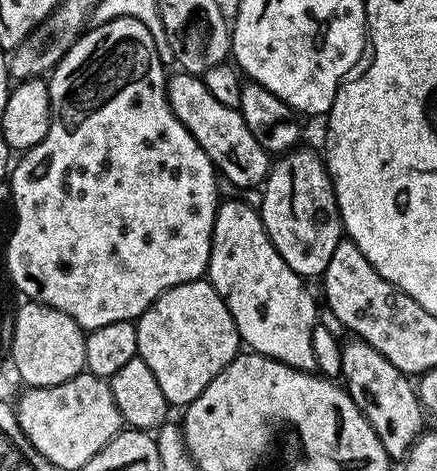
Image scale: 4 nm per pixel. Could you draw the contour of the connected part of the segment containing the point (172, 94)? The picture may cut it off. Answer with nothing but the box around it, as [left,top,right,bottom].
[166,70,272,190]

